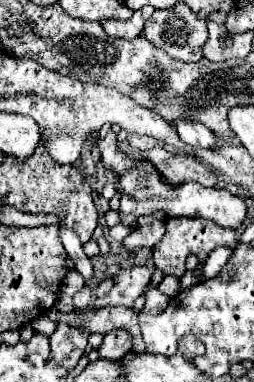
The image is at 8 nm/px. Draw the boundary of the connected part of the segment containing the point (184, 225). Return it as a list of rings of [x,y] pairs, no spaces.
[[[172,218],[172,220],[166,220],[166,230],[168,232],[162,236],[162,240],[152,248],[154,264],[158,270],[162,270],[162,274],[174,274],[178,278],[186,272],[186,258],[190,254],[196,254],[198,260],[204,262],[216,246],[234,248],[238,240],[232,228],[222,228],[212,220],[202,220],[202,218]]]

